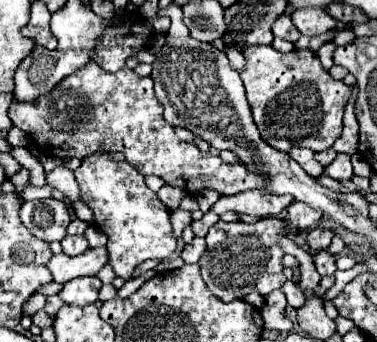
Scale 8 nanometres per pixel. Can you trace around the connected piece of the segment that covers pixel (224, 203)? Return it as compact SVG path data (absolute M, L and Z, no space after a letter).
M245 190L241 194L233 194L233 196L221 196L213 204L211 210L217 214L233 210L239 214L267 218L267 216L281 214L291 202L293 202L293 196L289 196L289 194L277 196L277 194L265 194L265 190Z

